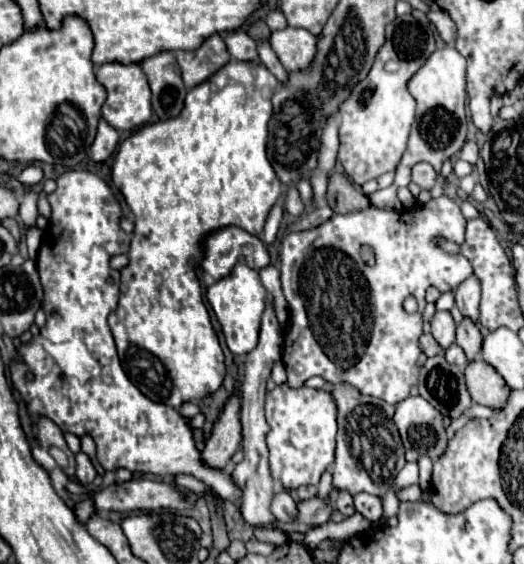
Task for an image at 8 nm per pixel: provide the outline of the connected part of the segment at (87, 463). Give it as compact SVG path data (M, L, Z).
M79 451L75 455L75 461L77 461L77 481L83 483L83 485L89 485L95 479L95 475L97 475L97 471L95 471L89 455L83 453L83 451Z

